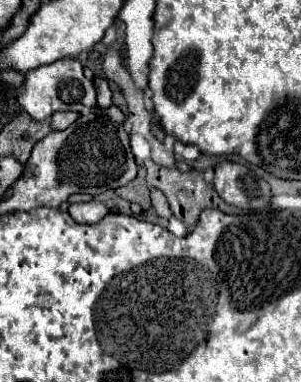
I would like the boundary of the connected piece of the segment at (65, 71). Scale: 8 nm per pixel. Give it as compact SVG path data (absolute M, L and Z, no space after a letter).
M59 59L43 69L35 69L25 75L25 91L17 95L19 105L33 117L33 119L47 119L57 111L77 111L89 113L95 101L93 81L83 75L83 65L77 59Z

